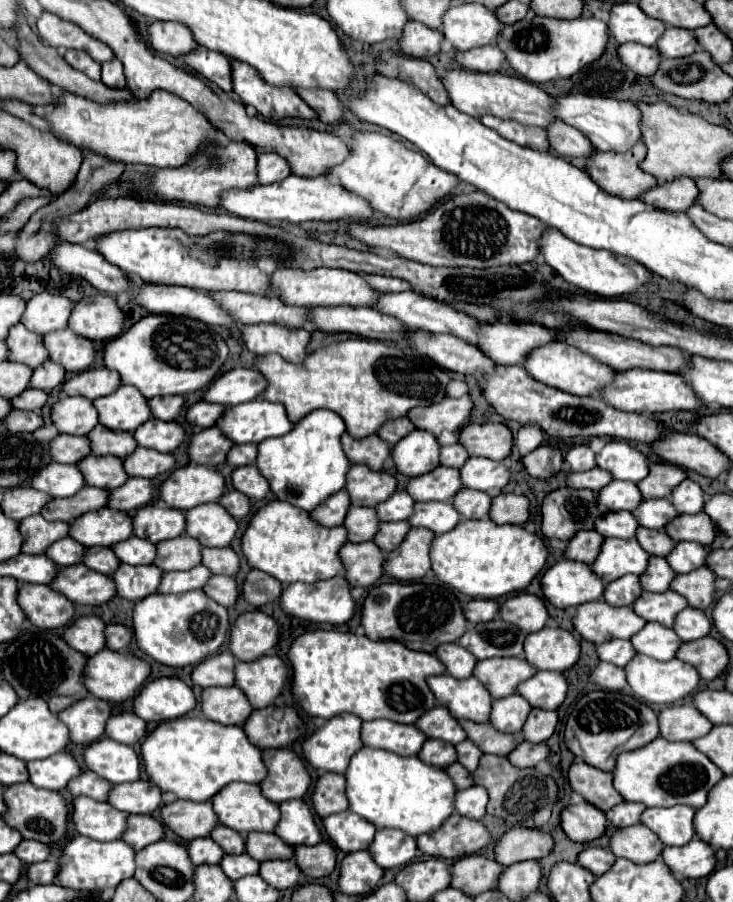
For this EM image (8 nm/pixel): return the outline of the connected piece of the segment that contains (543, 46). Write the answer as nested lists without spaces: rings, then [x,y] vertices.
[[[534,16],[510,24],[498,36],[498,48],[506,54],[508,64],[522,74],[526,80],[542,84],[558,78],[570,78],[574,72],[586,68],[606,52],[610,34],[608,24],[600,18],[576,18],[576,20],[558,20],[546,16]]]

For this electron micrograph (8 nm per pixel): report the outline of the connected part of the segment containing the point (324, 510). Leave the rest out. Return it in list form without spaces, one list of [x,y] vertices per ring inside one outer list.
[[[342,490],[330,496],[324,504],[320,504],[310,516],[322,526],[342,526],[348,508],[350,508],[350,496],[346,490]]]

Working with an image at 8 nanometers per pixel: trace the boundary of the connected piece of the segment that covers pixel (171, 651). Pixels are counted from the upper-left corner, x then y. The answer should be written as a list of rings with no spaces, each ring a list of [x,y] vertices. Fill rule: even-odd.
[[[200,590],[186,594],[150,594],[134,606],[134,636],[138,646],[156,662],[184,668],[196,666],[220,650],[230,634],[228,610]]]

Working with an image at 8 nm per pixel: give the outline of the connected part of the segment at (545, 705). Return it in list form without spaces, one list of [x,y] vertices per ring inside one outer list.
[[[536,672],[530,680],[520,684],[516,692],[522,694],[532,708],[558,710],[566,698],[568,680],[562,672]]]

